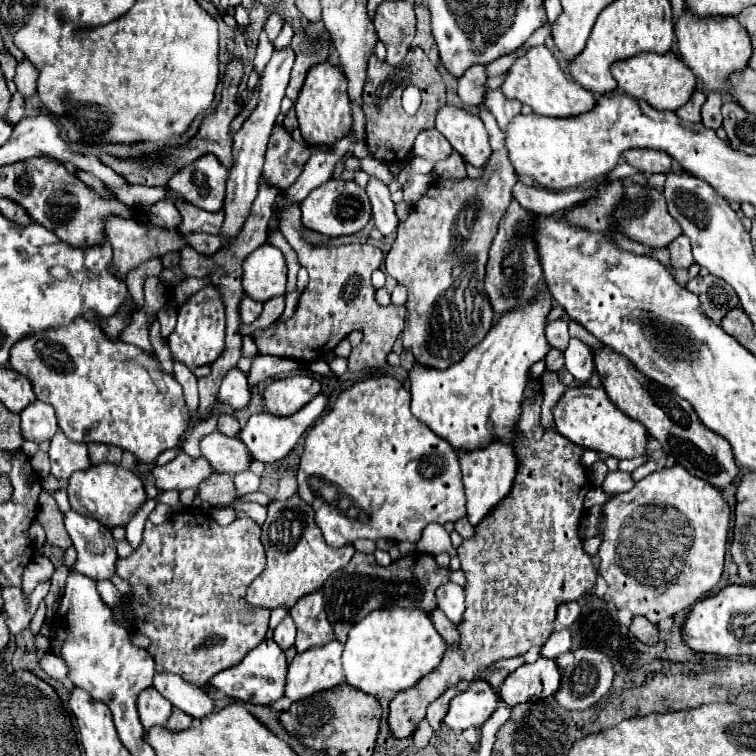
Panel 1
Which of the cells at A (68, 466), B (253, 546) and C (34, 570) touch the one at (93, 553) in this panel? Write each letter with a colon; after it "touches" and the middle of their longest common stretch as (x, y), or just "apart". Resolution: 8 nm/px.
A: apart
B: touches (115, 565)
C: apart

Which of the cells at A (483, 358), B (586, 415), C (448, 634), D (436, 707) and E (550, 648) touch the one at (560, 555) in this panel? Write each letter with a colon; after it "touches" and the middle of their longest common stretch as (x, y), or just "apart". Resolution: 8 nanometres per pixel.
A: touches (517, 424)
B: touches (568, 439)
C: touches (459, 636)
D: touches (443, 692)
E: touches (548, 637)

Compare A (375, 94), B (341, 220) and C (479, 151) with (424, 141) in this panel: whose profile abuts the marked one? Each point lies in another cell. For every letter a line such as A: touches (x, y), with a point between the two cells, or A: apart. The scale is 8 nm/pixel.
A: touches (418, 135)
B: apart
C: touches (444, 137)

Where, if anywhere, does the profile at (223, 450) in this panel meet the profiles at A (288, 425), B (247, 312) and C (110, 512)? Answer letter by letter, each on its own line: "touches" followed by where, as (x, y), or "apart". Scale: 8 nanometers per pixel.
A: touches (246, 447)
B: apart
C: apart

